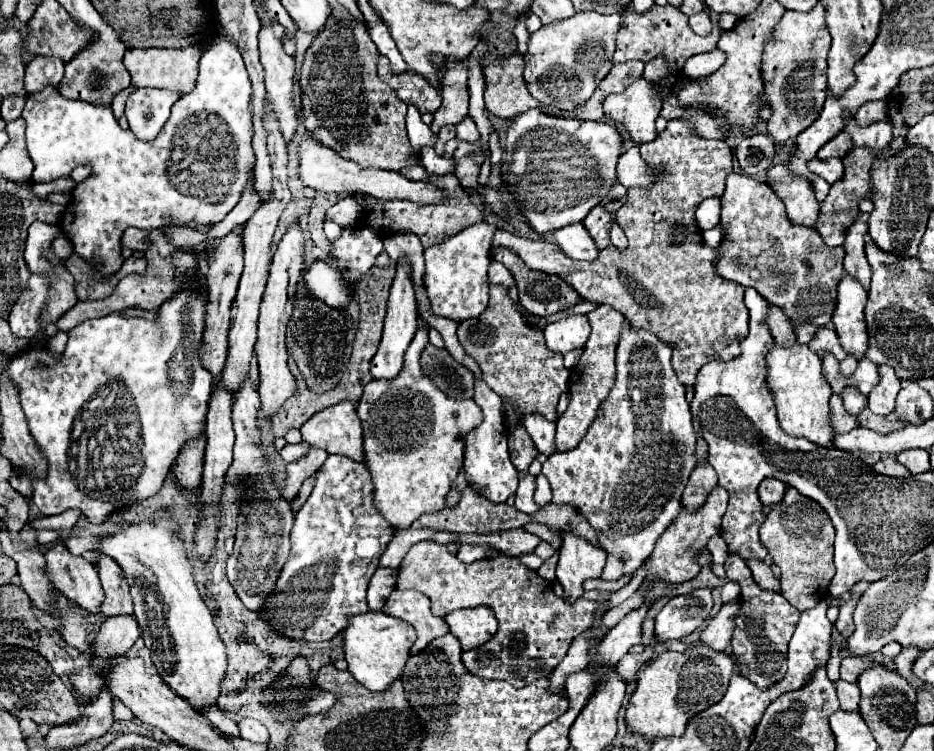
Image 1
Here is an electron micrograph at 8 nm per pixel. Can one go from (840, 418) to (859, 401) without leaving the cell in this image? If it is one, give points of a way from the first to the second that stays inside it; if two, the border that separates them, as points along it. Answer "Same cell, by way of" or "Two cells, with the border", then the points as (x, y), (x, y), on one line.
Two cells, with the border (840, 394), (840, 396), (843, 398), (843, 405), (844, 408), (847, 410), (847, 413), (857, 418)

